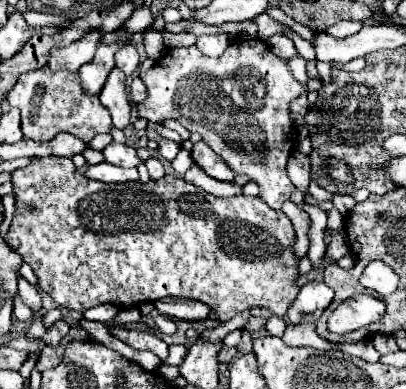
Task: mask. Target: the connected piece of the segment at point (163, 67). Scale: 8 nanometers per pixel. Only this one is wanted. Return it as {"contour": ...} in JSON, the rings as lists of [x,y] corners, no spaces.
{"contour":[[[234,40],[218,58],[204,56],[196,46],[170,48],[146,74],[142,74],[142,80],[148,88],[148,98],[138,104],[138,114],[142,118],[150,122],[162,122],[166,118],[180,120],[186,130],[198,132],[234,174],[248,176],[256,182],[260,198],[272,210],[282,210],[282,204],[288,202],[296,190],[286,172],[286,162],[296,142],[296,130],[290,120],[290,100],[308,92],[308,86],[292,76],[286,60],[272,54],[262,40]]]}

